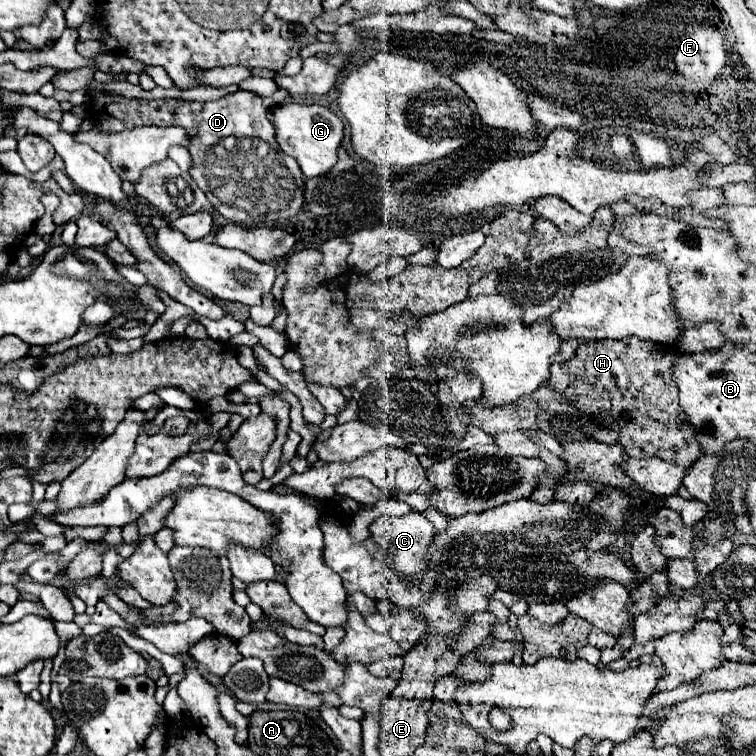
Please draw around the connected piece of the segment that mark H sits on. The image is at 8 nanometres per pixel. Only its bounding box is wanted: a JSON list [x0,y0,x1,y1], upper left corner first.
[547,336,699,468]

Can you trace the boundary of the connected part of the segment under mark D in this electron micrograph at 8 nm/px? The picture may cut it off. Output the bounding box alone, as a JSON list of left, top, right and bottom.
[91,90,307,226]

